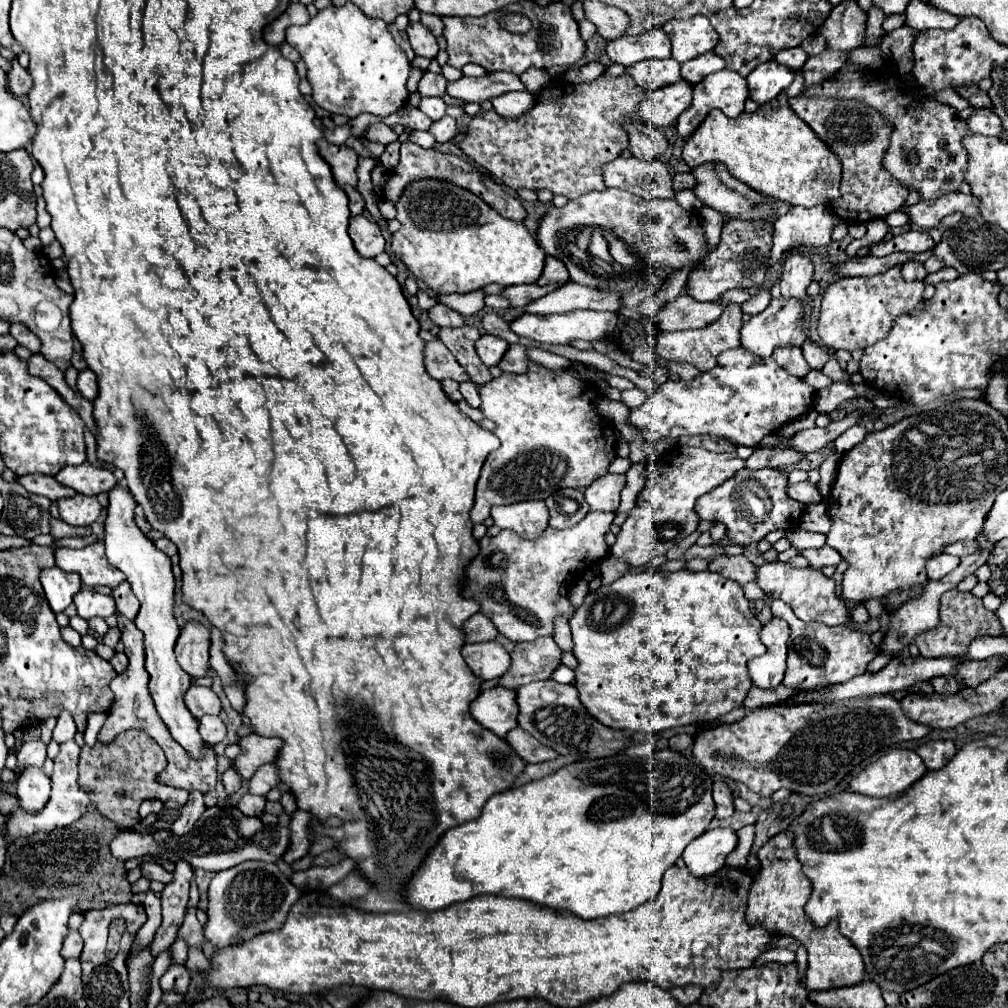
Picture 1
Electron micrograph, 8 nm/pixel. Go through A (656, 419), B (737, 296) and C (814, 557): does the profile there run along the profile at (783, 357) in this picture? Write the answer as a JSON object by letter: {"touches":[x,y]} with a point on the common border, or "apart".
{"A":{"touches":[785,369]},"B":"apart","C":"apart"}

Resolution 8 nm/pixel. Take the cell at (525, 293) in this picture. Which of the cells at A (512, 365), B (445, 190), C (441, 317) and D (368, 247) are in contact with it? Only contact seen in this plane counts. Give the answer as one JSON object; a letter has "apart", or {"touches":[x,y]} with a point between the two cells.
{"A":"apart","B":{"touches":[521,284]},"C":"apart","D":"apart"}

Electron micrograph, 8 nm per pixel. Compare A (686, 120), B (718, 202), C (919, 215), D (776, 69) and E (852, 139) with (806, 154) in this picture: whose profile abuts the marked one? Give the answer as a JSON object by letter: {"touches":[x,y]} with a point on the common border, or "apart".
{"A":{"touches":[708,113]},"B":{"touches":[731,175]},"C":"apart","D":{"touches":[777,95]},"E":{"touches":[821,141]}}

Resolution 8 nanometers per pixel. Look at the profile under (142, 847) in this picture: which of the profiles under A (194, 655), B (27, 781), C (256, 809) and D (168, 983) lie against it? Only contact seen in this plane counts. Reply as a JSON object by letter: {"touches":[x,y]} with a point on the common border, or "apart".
{"A":"apart","B":"apart","C":{"touches":[246,815]},"D":"apart"}

